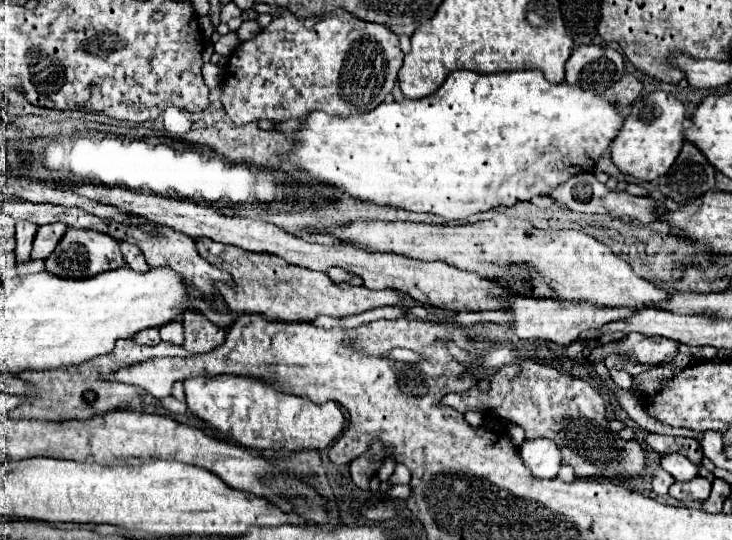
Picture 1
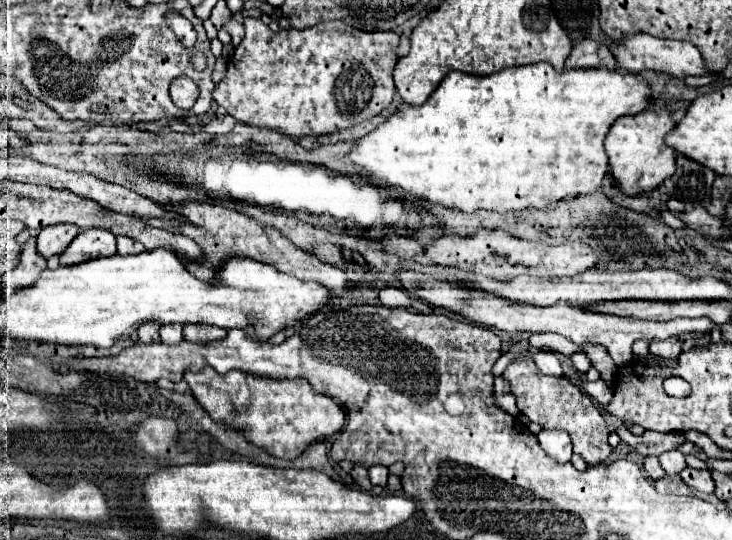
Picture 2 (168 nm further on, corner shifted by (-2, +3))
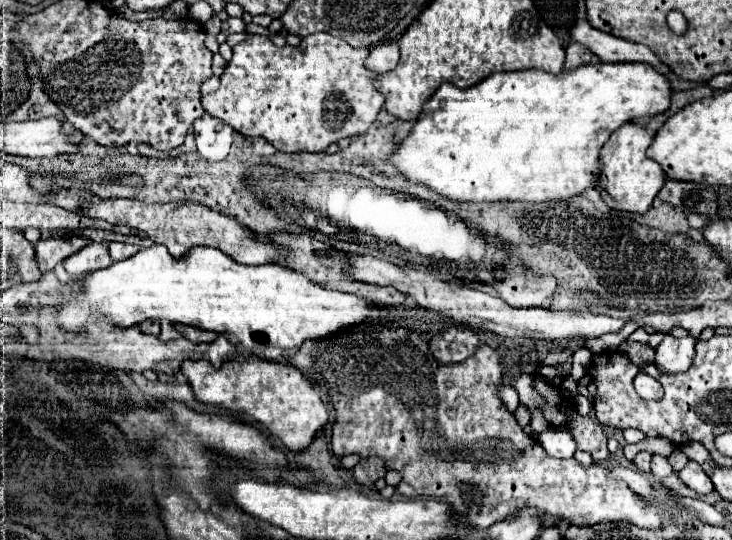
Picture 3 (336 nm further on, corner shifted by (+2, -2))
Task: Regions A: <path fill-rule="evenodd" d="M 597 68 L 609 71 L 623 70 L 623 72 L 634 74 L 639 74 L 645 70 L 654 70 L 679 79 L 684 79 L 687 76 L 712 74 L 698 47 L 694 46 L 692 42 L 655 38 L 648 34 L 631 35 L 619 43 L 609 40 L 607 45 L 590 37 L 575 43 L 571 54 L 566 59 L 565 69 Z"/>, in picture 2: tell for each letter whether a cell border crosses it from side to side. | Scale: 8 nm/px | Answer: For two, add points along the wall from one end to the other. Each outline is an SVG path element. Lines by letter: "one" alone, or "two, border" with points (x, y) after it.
A: two, border (608, 45), (617, 60), (619, 69)

